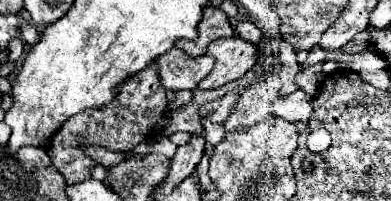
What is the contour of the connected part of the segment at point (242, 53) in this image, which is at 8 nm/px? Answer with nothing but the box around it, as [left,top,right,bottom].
[198,36,258,90]

